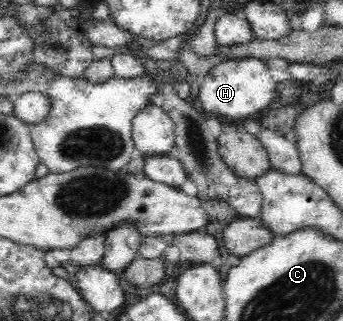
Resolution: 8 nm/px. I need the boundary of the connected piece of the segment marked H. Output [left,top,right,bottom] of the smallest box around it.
[199,58,278,120]

